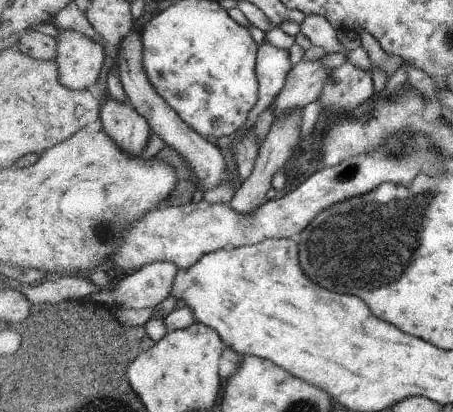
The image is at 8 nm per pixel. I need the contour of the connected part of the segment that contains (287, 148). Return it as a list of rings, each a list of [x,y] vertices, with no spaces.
[[[304,106],[300,109],[294,109],[292,113],[288,113],[286,117],[280,117],[276,121],[272,121],[270,130],[266,133],[264,141],[258,153],[258,158],[254,161],[254,168],[250,177],[247,177],[242,183],[242,187],[232,193],[227,198],[228,207],[232,207],[234,211],[240,211],[240,215],[252,215],[260,205],[267,202],[266,194],[272,188],[270,185],[272,178],[280,171],[286,170],[284,164],[290,159],[291,146],[294,144],[301,151],[302,140],[300,138],[300,124],[303,115]]]

